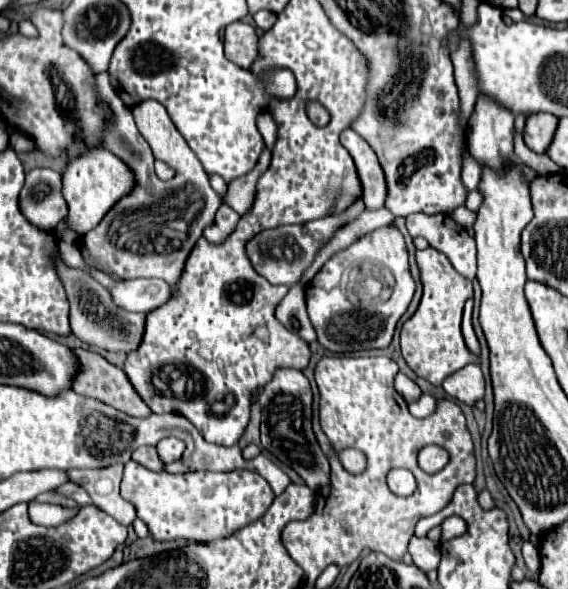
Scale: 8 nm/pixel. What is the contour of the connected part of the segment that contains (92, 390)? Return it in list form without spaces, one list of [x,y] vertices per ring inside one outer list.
[[[73,349],[73,351],[75,351],[75,355],[79,355],[79,361],[81,361],[81,373],[75,377],[75,383],[73,383],[75,393],[97,399],[101,403],[107,403],[131,417],[143,419],[143,417],[151,415],[151,409],[147,407],[145,401],[141,401],[139,393],[135,393],[135,387],[131,385],[131,381],[127,381],[127,375],[123,373],[123,369],[117,369],[115,365],[111,365],[107,359],[103,359],[97,353],[91,353],[85,349]]]

